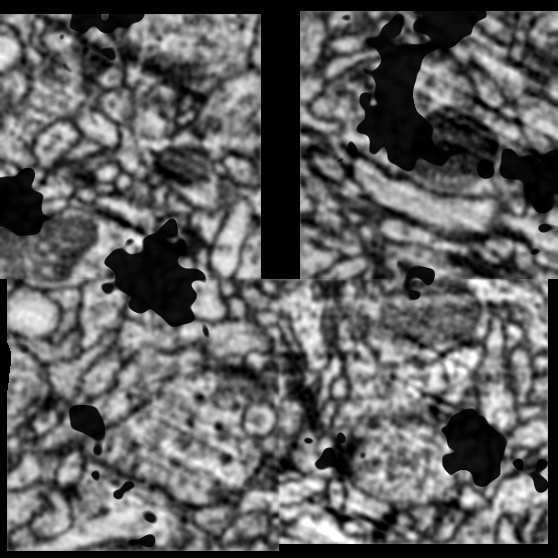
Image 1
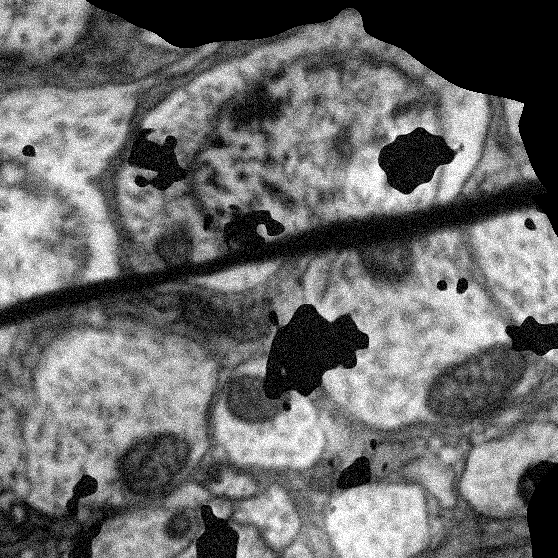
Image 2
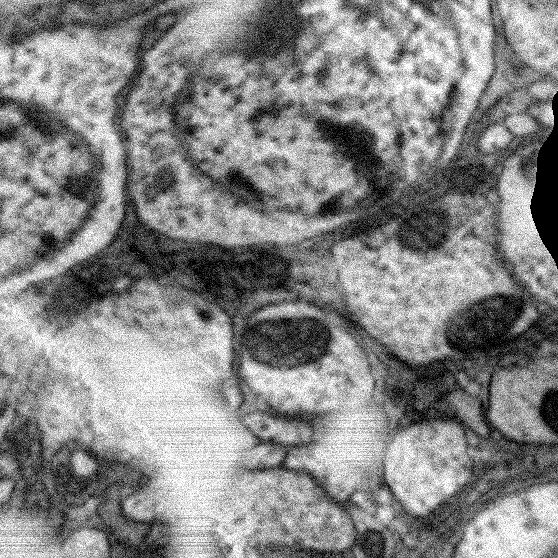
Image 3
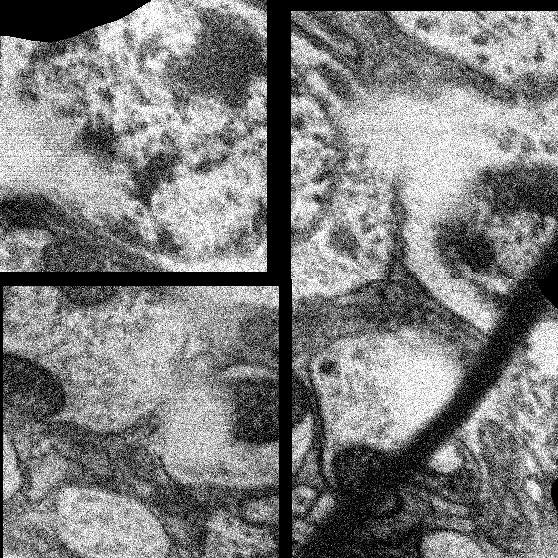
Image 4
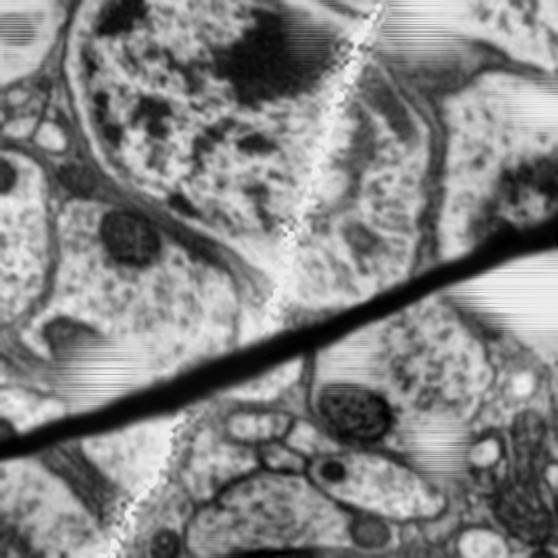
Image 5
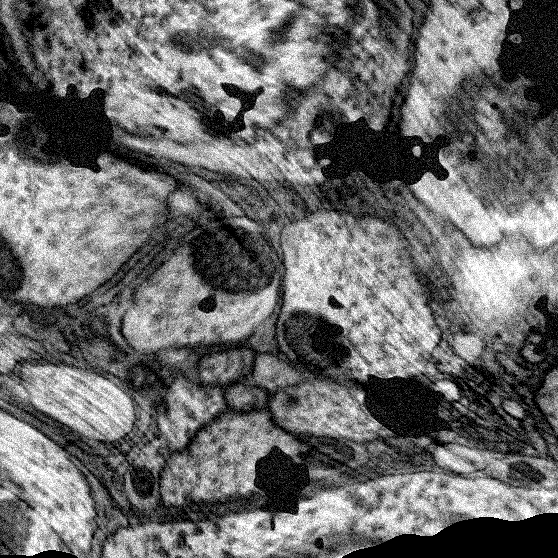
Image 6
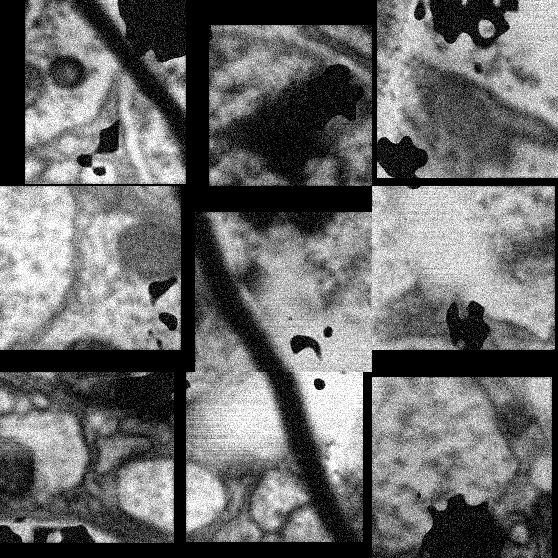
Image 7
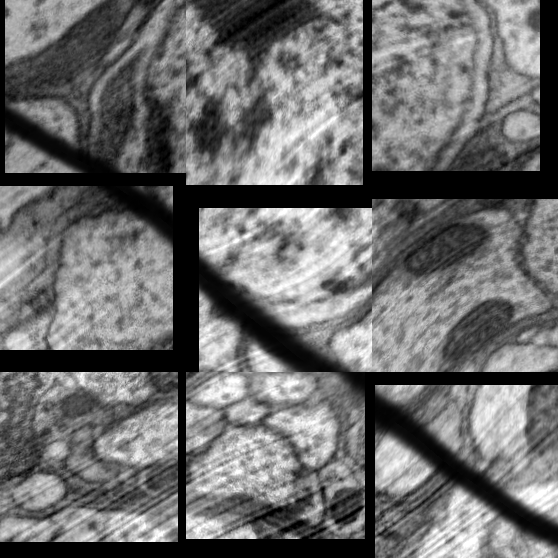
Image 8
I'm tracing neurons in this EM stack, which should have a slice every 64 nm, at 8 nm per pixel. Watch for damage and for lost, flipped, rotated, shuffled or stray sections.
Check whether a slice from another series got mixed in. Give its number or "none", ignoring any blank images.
1

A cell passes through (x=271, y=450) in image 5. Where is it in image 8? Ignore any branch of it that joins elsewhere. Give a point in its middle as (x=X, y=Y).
(x=251, y=413)

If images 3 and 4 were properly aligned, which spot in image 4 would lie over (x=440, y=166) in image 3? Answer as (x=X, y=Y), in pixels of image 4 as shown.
(x=57, y=199)

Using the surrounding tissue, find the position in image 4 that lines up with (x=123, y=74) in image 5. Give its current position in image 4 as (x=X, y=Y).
(x=64, y=98)

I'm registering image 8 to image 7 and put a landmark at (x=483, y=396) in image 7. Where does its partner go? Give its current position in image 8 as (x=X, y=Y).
(x=64, y=265)

